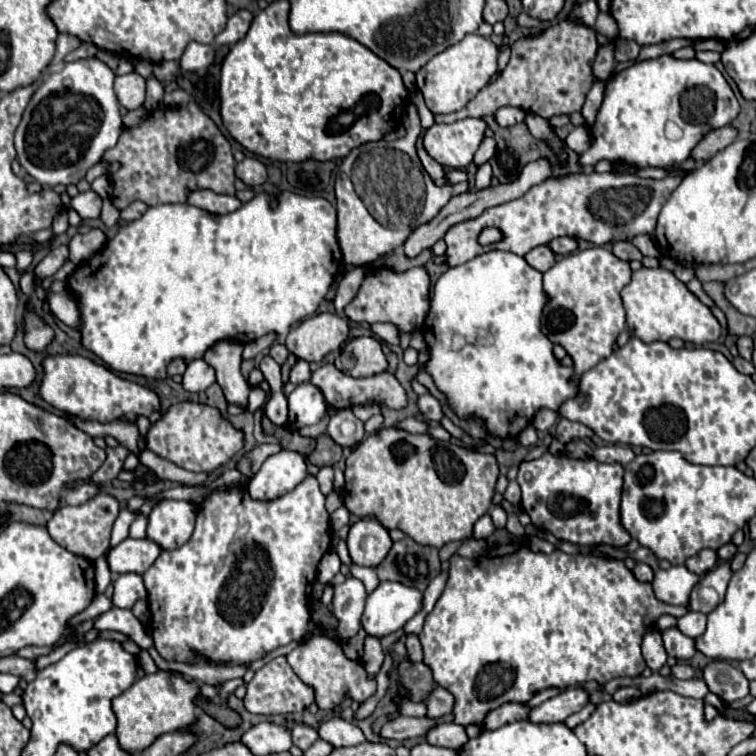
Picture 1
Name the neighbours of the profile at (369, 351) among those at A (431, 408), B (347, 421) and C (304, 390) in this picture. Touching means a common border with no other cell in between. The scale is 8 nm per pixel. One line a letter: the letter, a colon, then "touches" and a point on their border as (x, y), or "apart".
A: apart
B: apart
C: apart

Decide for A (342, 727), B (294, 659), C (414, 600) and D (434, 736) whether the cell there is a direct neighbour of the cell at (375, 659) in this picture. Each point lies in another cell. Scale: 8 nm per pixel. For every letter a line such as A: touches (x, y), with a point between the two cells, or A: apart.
A: apart
B: touches (366, 670)
C: touches (372, 635)
D: apart

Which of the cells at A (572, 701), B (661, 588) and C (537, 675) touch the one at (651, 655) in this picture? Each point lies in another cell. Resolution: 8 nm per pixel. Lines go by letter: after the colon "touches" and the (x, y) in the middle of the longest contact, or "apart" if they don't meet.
A: apart
B: apart
C: touches (641, 646)

